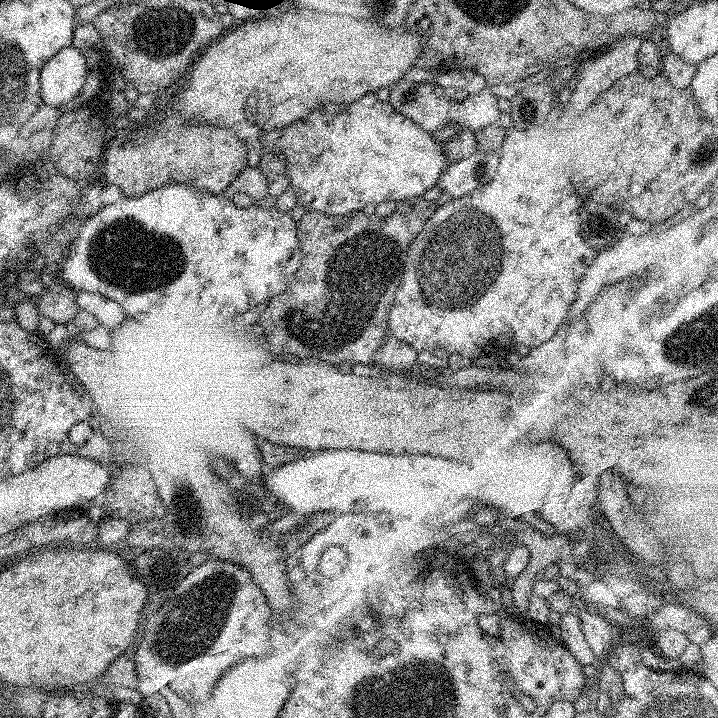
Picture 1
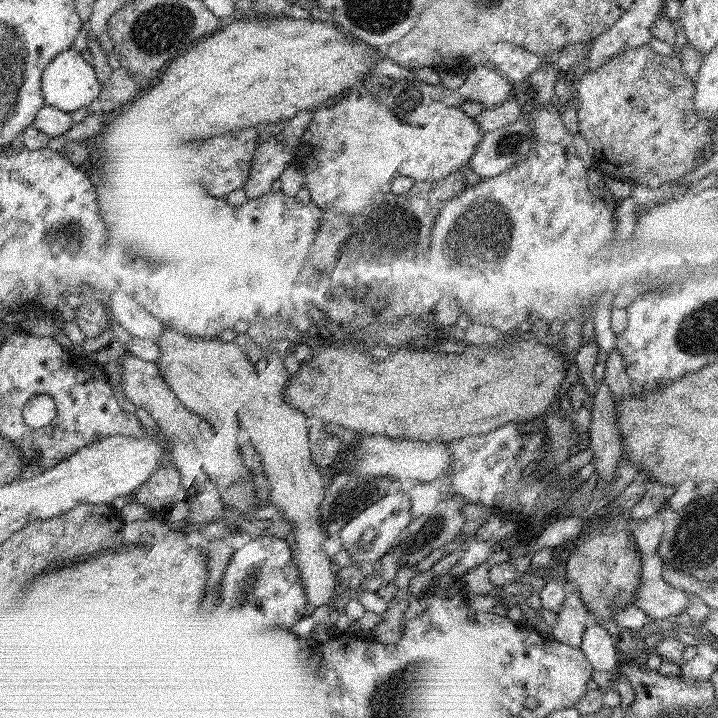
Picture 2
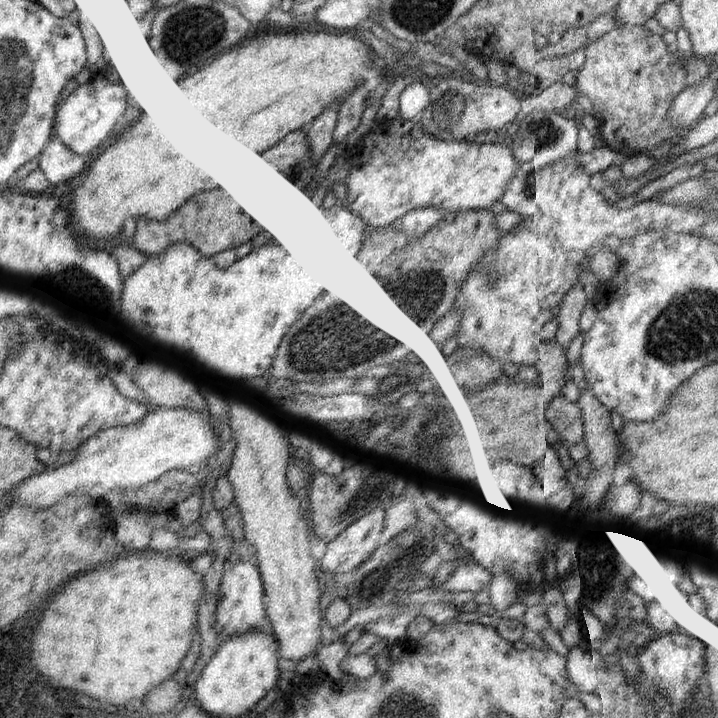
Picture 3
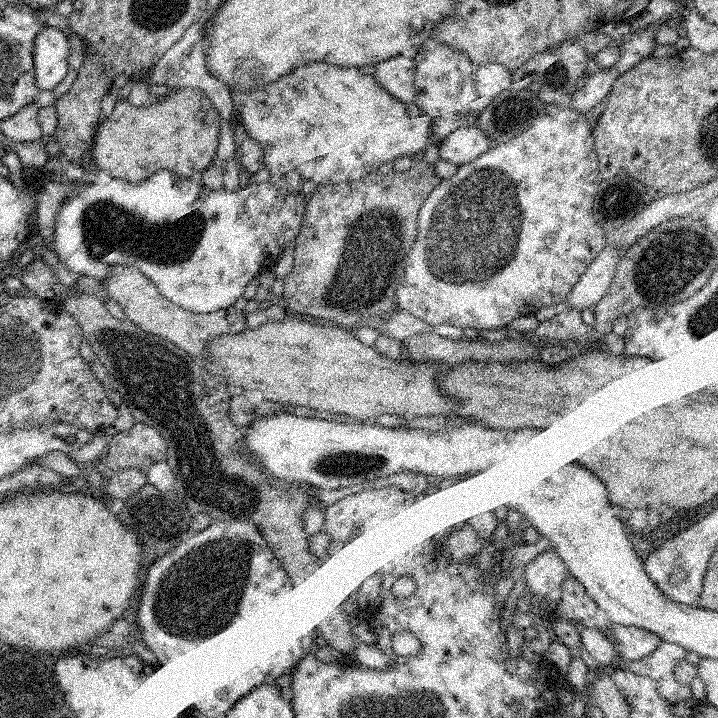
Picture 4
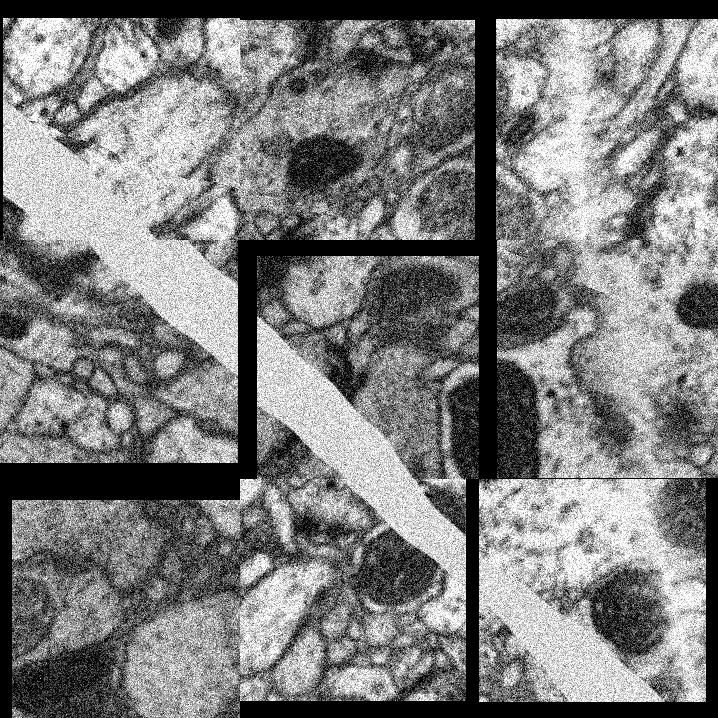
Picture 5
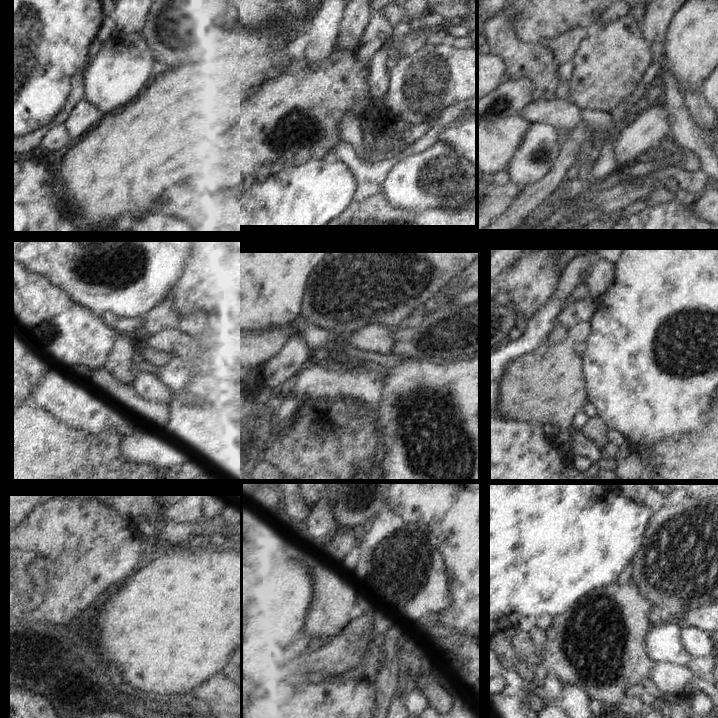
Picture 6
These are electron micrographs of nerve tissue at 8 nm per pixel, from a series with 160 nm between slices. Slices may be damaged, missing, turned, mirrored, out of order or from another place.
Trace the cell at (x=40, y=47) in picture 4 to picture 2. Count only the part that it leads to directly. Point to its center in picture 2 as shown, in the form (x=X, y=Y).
(x=68, y=83)

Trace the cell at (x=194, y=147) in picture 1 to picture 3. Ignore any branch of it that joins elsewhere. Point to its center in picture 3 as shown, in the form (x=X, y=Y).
(x=213, y=222)

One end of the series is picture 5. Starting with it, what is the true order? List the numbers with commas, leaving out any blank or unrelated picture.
5, 6, 3, 2, 1, 4

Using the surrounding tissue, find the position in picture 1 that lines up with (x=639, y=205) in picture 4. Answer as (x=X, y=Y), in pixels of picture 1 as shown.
(x=620, y=237)

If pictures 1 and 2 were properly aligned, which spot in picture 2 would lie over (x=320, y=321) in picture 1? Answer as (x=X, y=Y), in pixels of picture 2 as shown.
(x=359, y=295)

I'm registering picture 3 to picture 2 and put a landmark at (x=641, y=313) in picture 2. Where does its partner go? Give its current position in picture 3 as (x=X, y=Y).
(x=619, y=316)

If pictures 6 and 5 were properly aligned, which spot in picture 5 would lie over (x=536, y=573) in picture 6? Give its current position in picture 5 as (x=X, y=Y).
(x=558, y=540)

